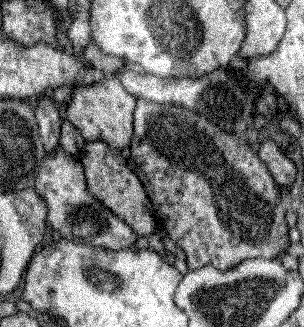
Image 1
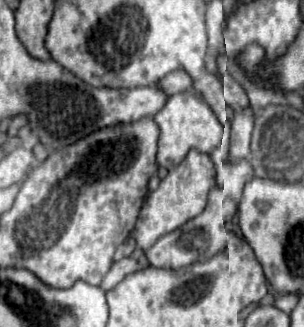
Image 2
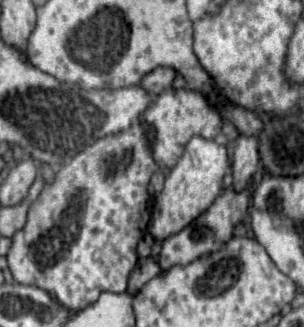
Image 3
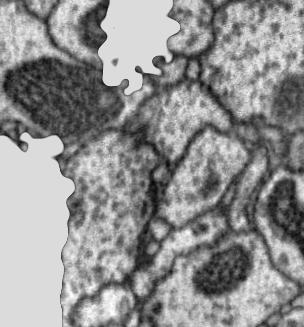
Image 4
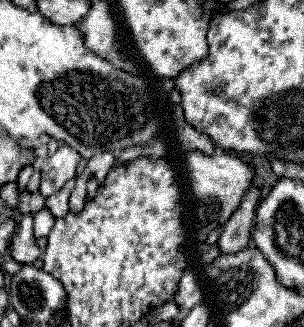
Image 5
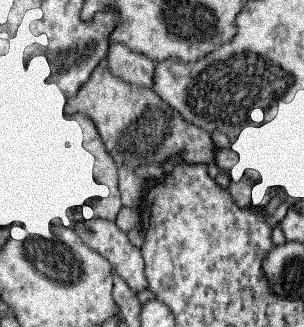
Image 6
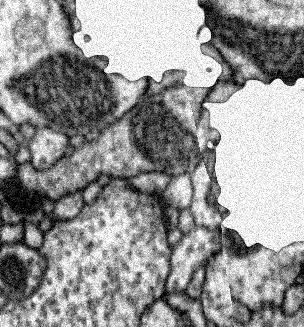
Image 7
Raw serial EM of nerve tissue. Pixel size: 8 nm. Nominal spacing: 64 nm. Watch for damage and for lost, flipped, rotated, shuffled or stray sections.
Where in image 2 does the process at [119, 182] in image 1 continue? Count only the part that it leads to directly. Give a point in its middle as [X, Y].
[181, 196]

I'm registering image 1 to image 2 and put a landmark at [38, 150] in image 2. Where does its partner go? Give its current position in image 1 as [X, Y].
[252, 141]

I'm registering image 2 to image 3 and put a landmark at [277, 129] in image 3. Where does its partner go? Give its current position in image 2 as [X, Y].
[276, 125]

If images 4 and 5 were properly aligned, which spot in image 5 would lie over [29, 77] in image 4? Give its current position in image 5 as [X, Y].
[63, 88]

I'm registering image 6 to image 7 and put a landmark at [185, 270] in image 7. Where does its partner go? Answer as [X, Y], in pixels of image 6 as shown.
[125, 269]

